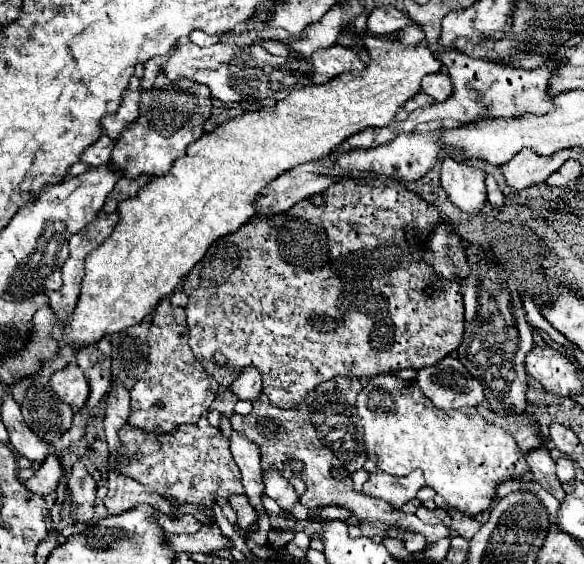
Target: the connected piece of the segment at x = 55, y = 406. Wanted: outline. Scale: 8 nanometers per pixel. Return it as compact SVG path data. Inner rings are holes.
M64 347L58 357L44 361L42 371L34 377L34 389L28 389L22 403L22 415L29 427L51 444L72 425L72 409L64 405L50 389L50 373L64 369L74 359L74 349Z

